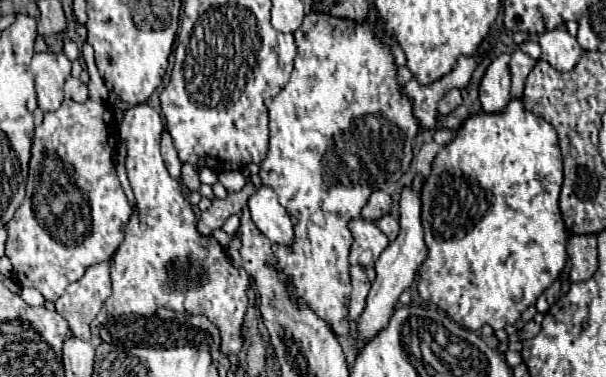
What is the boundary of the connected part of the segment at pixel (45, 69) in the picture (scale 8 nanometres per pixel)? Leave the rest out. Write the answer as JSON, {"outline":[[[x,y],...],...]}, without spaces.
{"outline":[[[35,54],[31,60],[31,72],[35,76],[37,102],[43,112],[57,110],[63,102],[63,84],[71,72],[71,62],[63,54]]]}

